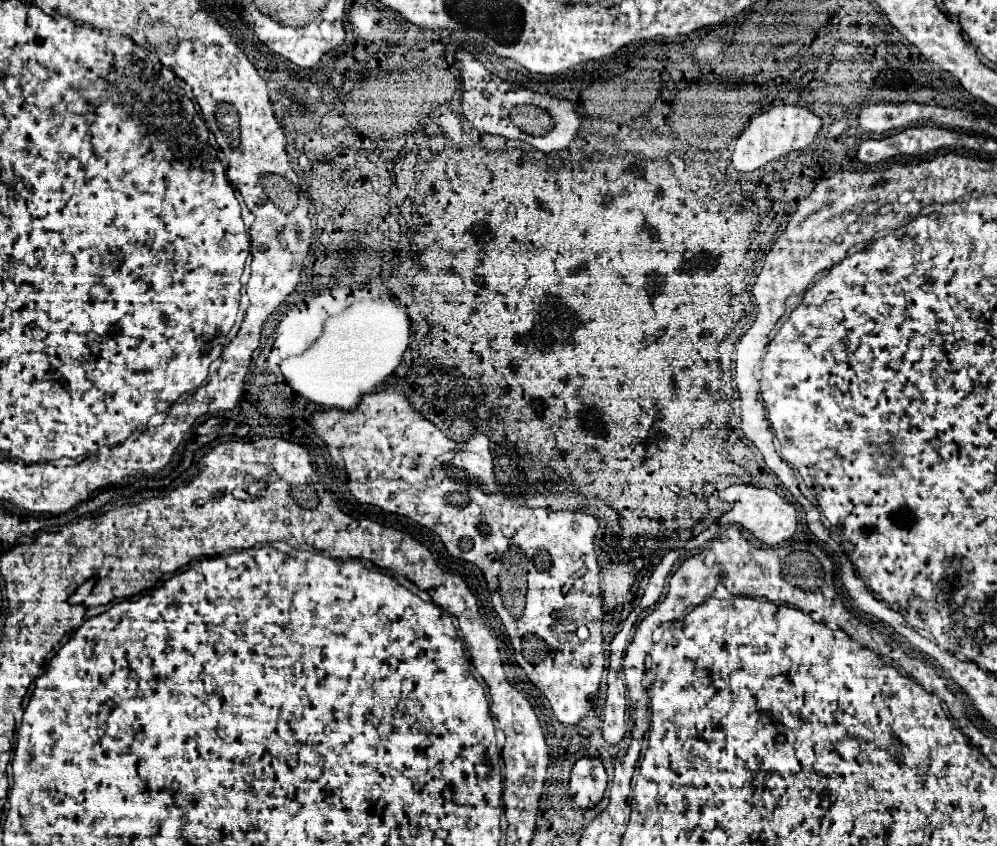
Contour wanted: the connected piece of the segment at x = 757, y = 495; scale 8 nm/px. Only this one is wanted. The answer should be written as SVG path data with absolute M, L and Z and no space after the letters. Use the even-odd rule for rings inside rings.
M732 485L724 491L720 491L720 501L724 503L724 513L720 517L718 524L713 524L710 529L719 528L718 525L740 525L742 529L746 529L748 533L752 533L758 541L776 547L782 541L790 539L796 531L796 509L786 503L776 491L770 489L758 489L752 485Z

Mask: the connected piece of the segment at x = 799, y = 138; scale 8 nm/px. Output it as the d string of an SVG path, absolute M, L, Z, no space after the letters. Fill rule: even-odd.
M796 105L772 107L770 111L764 111L758 117L754 117L748 123L748 127L740 133L740 137L736 139L736 149L732 155L734 167L738 167L738 169L742 169L742 167L746 169L746 167L754 167L754 165L760 167L780 155L804 149L816 139L820 127L822 127L820 117L814 115L806 107L796 107Z

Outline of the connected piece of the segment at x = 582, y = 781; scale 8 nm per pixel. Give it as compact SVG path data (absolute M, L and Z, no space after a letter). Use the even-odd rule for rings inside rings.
M582 757L574 763L568 781L568 797L582 809L600 803L606 791L606 771L600 759Z

